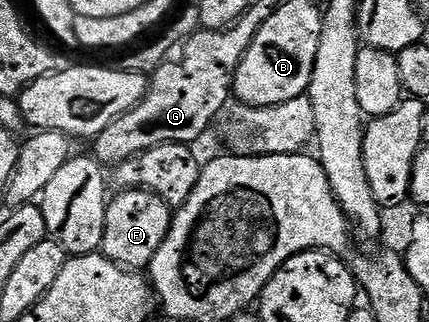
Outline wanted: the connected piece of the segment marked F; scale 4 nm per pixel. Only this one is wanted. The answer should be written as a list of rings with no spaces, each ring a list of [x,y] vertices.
[[[123,189],[107,204],[105,233],[101,254],[119,267],[128,269],[150,268],[157,249],[165,241],[171,228],[173,209],[159,195],[142,189]]]

